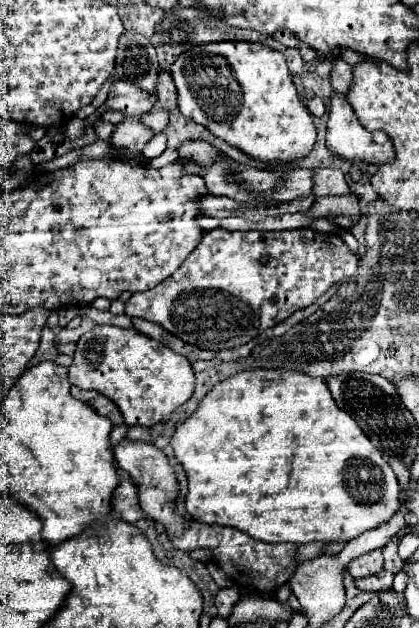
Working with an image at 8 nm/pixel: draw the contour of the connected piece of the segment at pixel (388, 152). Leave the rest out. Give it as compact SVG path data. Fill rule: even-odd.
M333 91L331 103L329 103L329 121L327 121L327 149L349 161L349 163L373 163L373 165L387 165L397 159L393 141L385 135L385 131L367 131L359 121L351 105L347 103L343 93Z

